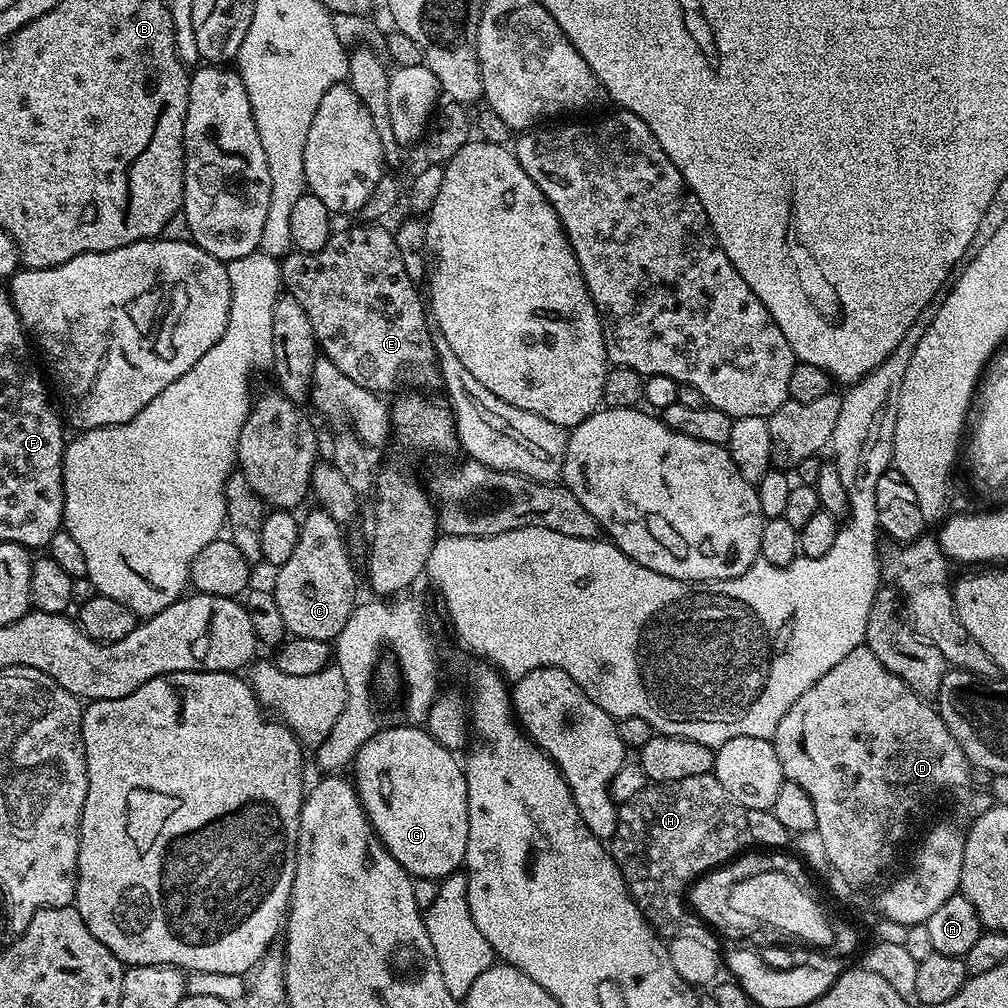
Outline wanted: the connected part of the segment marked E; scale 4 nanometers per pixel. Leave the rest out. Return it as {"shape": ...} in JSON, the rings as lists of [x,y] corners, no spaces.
{"shape":[[[364,222],[359,226],[361,228],[348,228],[345,232],[333,231],[326,246],[317,252],[289,252],[280,260],[280,278],[283,291],[296,298],[305,310],[319,341],[319,351],[334,362],[350,382],[371,392],[385,394],[407,380],[416,380],[431,372],[433,375],[438,363],[430,340],[432,328],[425,297],[422,292],[420,297],[417,281],[406,274],[395,235],[389,229],[387,232],[380,222]]]}

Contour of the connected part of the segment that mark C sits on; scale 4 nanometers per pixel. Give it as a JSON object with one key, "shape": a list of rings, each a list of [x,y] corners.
{"shape":[[[315,511],[300,520],[298,546],[294,554],[275,569],[276,585],[271,585],[270,590],[278,602],[282,622],[286,622],[292,636],[332,642],[341,634],[358,603],[356,568],[344,541],[345,529],[330,518],[330,514]]]}

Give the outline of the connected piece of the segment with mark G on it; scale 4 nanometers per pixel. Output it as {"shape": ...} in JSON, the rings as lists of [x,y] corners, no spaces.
{"shape":[[[403,726],[404,728],[386,728],[381,727],[379,731],[370,737],[364,745],[357,751],[354,759],[354,783],[356,792],[360,795],[360,801],[364,807],[364,813],[368,816],[368,821],[372,823],[372,828],[378,834],[378,838],[384,843],[385,850],[397,860],[403,868],[408,871],[408,875],[421,880],[441,881],[451,872],[461,871],[464,859],[466,858],[466,838],[470,830],[468,821],[468,807],[466,806],[466,778],[461,761],[456,761],[457,753],[453,749],[442,746],[436,741],[430,733],[420,726]]]}

